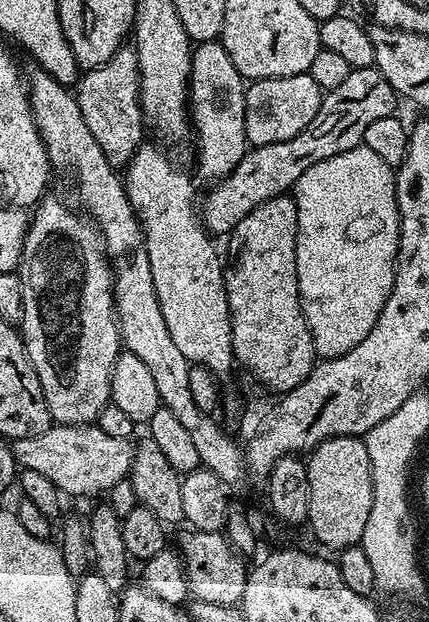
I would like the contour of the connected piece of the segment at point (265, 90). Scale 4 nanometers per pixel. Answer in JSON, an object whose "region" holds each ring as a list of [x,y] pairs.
{"region":[[[309,72],[286,77],[272,77],[249,81],[245,91],[245,139],[250,146],[267,143],[283,143],[283,139],[295,139],[321,106],[323,90]]]}

